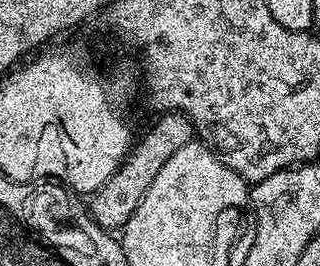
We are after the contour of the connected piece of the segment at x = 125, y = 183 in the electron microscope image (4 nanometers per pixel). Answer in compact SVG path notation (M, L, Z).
M164 112L158 117L160 120L144 134L143 137L134 141L133 147L128 152L127 157L123 159L123 165L119 167L111 176L111 181L107 184L105 190L100 190L90 197L91 208L89 204L89 212L92 217L98 216L119 216L118 218L126 218L133 214L133 210L137 210L137 202L145 194L145 190L149 190L149 186L153 186L153 178L157 178L157 170L161 170L161 166L165 166L165 162L169 162L169 158L173 158L173 154L177 154L177 150L181 150L181 146L192 143L195 136L195 127L191 125L191 120L182 112Z

